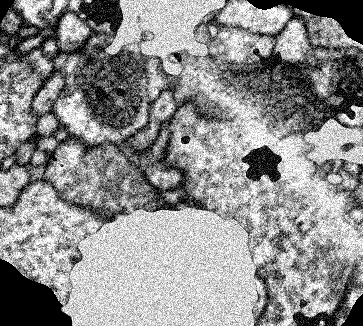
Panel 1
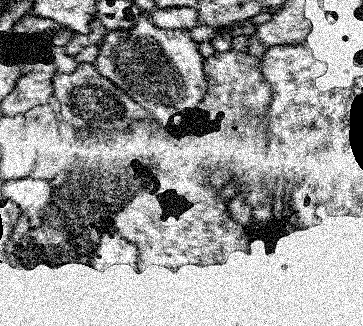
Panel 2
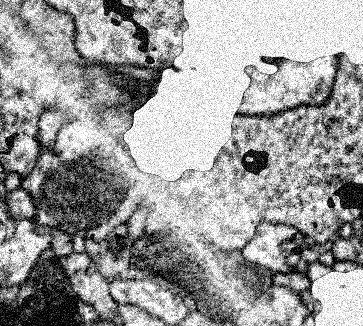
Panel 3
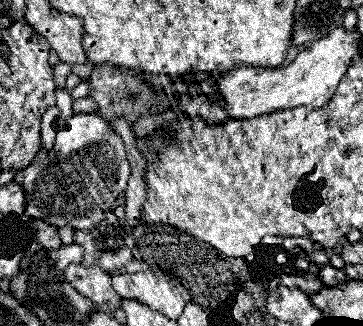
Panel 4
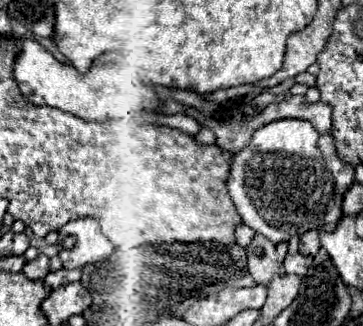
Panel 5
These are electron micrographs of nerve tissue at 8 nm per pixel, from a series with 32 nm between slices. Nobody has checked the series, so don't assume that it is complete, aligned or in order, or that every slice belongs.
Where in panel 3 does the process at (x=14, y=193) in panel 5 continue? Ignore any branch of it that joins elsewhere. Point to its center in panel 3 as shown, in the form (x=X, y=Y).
(x=311, y=168)

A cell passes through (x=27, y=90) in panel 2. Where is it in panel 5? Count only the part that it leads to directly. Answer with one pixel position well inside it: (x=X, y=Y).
(x=280, y=292)

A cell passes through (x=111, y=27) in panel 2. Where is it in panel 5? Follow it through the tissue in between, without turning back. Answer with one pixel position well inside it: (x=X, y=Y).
(x=354, y=202)

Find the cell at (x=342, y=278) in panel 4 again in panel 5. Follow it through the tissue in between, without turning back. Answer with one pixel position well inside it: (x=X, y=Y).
(x=35, y=270)

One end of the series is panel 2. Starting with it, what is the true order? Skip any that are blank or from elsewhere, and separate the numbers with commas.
2, 1, 4, 3, 5

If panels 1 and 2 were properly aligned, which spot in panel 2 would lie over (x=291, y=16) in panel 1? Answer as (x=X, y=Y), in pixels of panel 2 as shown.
(x=6, y=179)

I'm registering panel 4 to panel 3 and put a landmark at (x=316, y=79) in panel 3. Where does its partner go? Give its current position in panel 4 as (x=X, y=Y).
(x=319, y=83)

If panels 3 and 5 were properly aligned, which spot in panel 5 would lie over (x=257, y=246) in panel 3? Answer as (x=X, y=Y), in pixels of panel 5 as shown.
(x=98, y=241)

